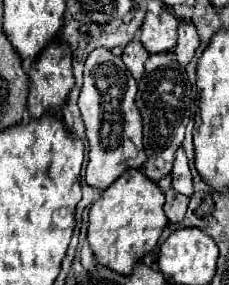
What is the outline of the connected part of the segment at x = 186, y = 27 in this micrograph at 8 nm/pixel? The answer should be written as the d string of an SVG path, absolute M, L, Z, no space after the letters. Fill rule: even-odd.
M180 22L178 42L174 46L174 54L178 56L180 66L186 66L194 58L194 52L198 48L198 44L200 44L198 34L196 34L196 28L192 26L192 22Z

